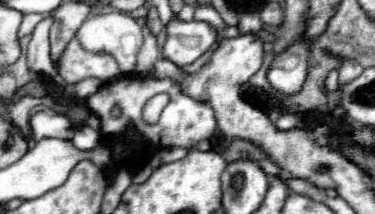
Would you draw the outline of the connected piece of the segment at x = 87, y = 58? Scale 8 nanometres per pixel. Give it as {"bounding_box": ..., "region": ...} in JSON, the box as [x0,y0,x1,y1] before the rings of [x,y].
{"bounding_box":[59,38,121,82],"region":[[[73,38],[67,50],[59,58],[59,74],[65,82],[81,82],[85,78],[99,78],[101,82],[113,82],[121,76],[115,58],[107,54],[93,54],[79,46],[77,38]]]}

